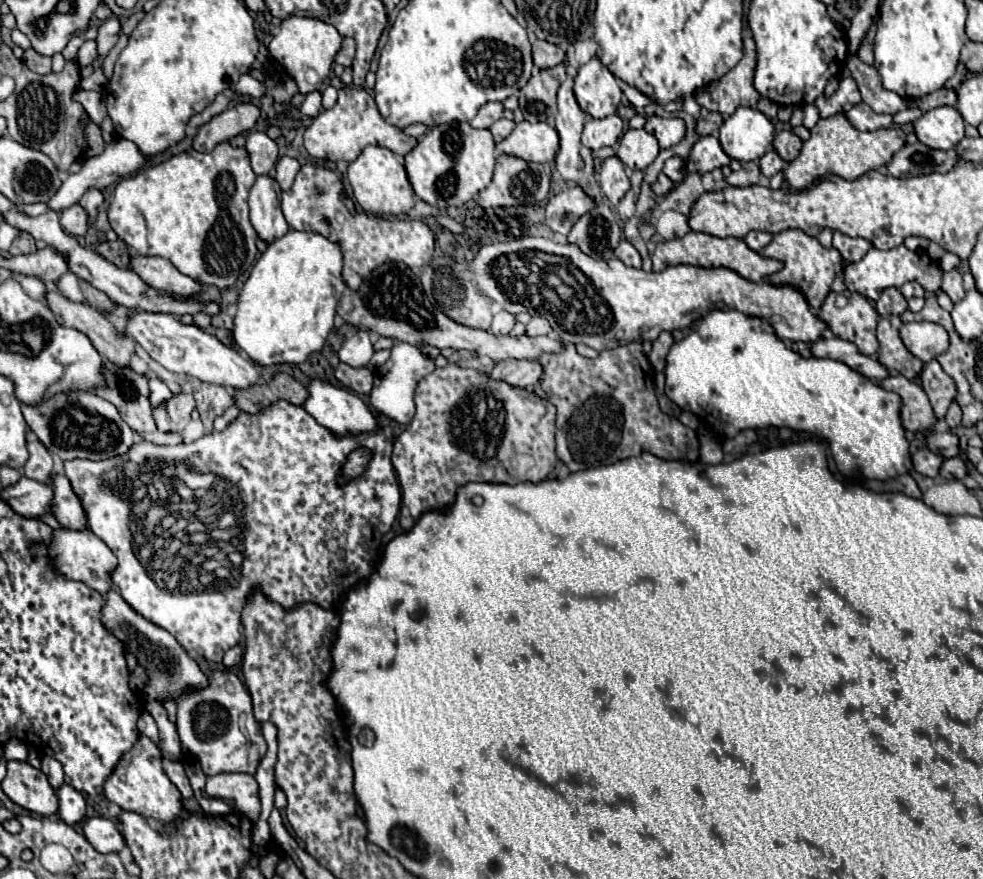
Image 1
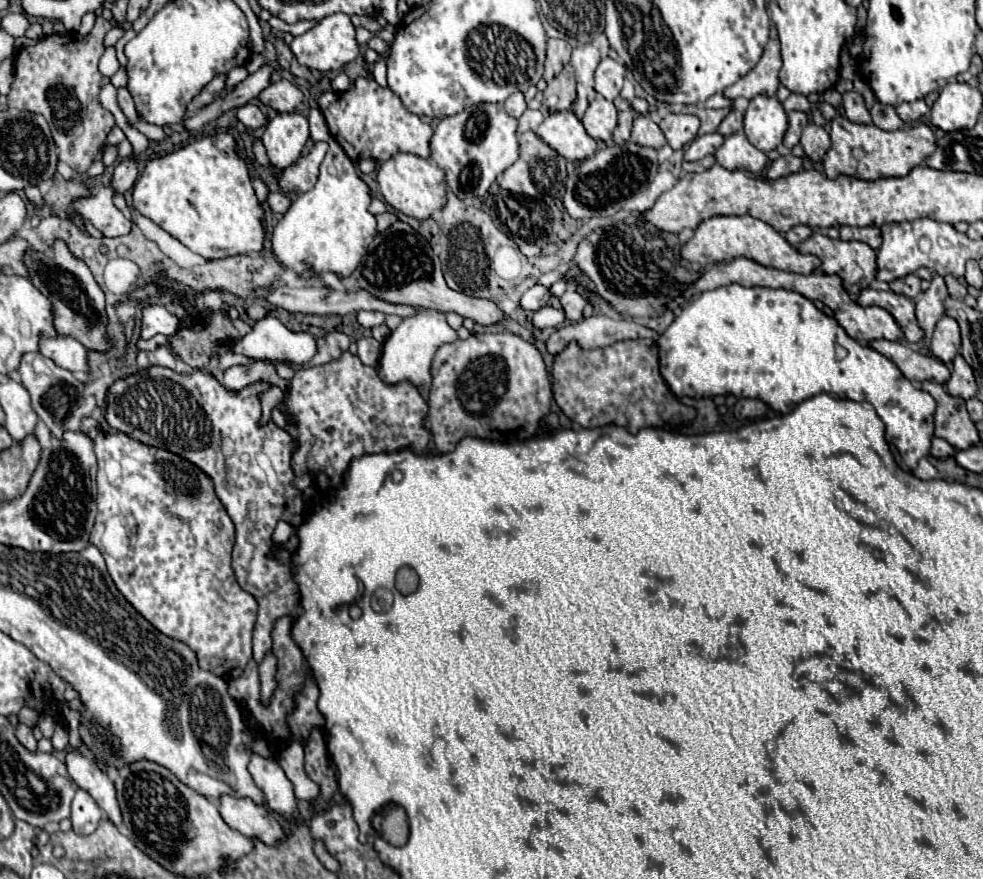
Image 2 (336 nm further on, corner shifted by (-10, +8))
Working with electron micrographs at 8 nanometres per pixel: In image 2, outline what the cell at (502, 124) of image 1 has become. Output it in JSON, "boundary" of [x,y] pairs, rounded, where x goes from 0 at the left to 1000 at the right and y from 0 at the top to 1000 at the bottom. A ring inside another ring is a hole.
{"boundary":[[[535,124],[531,129],[531,133],[527,135],[527,154],[531,154],[533,149],[543,149],[549,140],[551,140],[551,129],[549,126],[541,126],[541,124]]]}

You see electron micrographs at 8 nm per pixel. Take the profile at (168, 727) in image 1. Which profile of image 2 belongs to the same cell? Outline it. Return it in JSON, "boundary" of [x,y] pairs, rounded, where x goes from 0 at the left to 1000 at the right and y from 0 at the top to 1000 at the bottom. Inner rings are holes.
{"boundary":[[[224,904],[222,923],[226,932],[240,945],[250,952],[262,952],[264,957],[277,961],[289,952],[289,943],[283,934],[271,923],[269,916],[260,916],[252,907]]]}

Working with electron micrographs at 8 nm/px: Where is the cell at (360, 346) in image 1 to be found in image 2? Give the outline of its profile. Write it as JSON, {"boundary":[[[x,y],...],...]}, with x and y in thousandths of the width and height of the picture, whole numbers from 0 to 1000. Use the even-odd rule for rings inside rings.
{"boundary":[[[364,354],[364,367],[372,374],[385,372],[391,367],[391,356],[387,356],[387,354]]]}

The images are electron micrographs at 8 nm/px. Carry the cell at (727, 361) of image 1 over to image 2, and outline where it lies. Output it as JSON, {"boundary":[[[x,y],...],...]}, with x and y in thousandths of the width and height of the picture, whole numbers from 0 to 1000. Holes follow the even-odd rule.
{"boundary":[[[739,324],[716,331],[712,338],[702,342],[686,367],[671,381],[669,397],[671,424],[688,452],[763,452],[773,454],[787,468],[800,472],[818,454],[840,445],[850,452],[887,461],[901,484],[901,502],[914,511],[922,531],[930,534],[934,524],[946,515],[946,502],[950,497],[950,454],[942,445],[932,443],[905,408],[887,395],[865,386],[846,361],[840,361],[824,340],[810,331],[755,324]]]}

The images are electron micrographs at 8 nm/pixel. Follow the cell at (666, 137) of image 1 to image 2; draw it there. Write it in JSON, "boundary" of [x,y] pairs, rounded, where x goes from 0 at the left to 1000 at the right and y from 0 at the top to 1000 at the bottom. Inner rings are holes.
{"boundary":[[[682,129],[671,138],[671,147],[678,154],[678,160],[684,170],[694,170],[710,154],[712,138],[708,131],[688,131]]]}

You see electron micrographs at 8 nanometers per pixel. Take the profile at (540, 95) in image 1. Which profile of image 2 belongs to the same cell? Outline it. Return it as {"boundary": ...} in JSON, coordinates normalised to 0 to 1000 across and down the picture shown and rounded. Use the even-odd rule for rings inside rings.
{"boundary":[[[582,74],[574,75],[572,81],[556,96],[552,108],[553,115],[561,129],[581,123],[582,117],[584,117],[587,110]]]}

